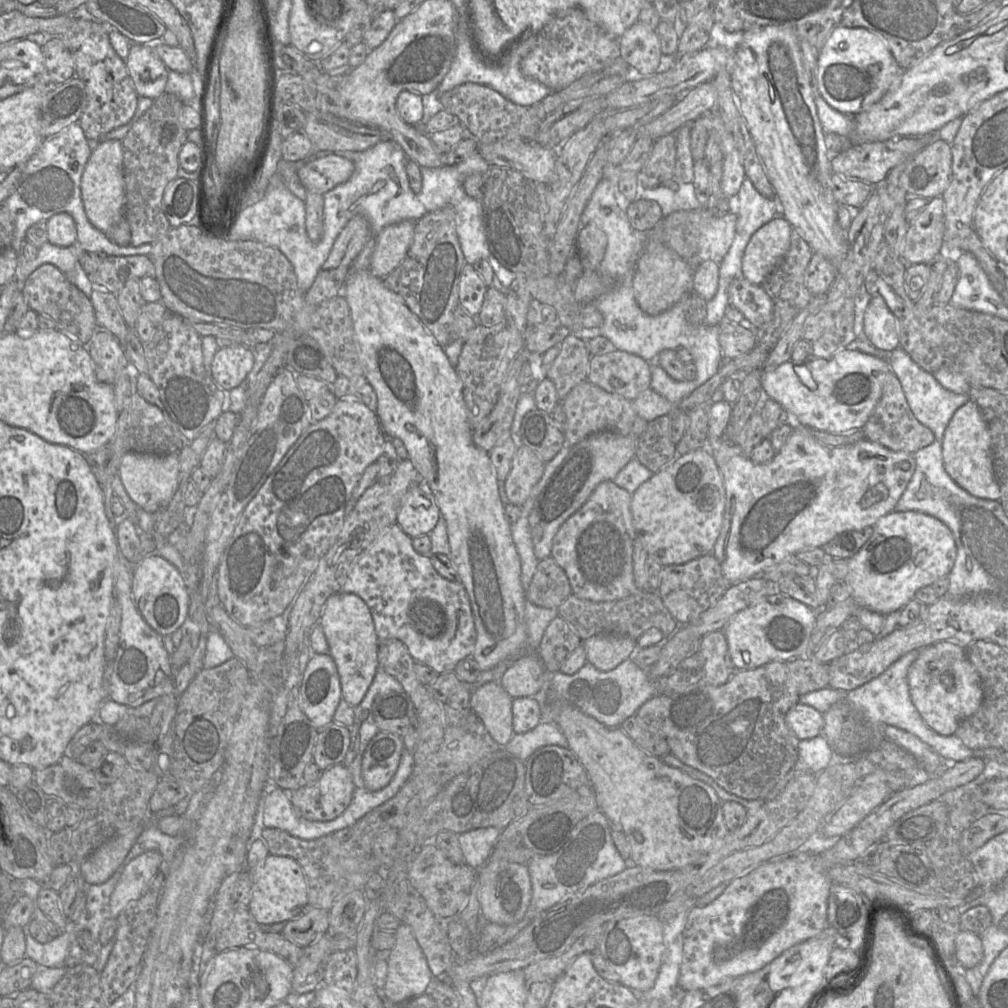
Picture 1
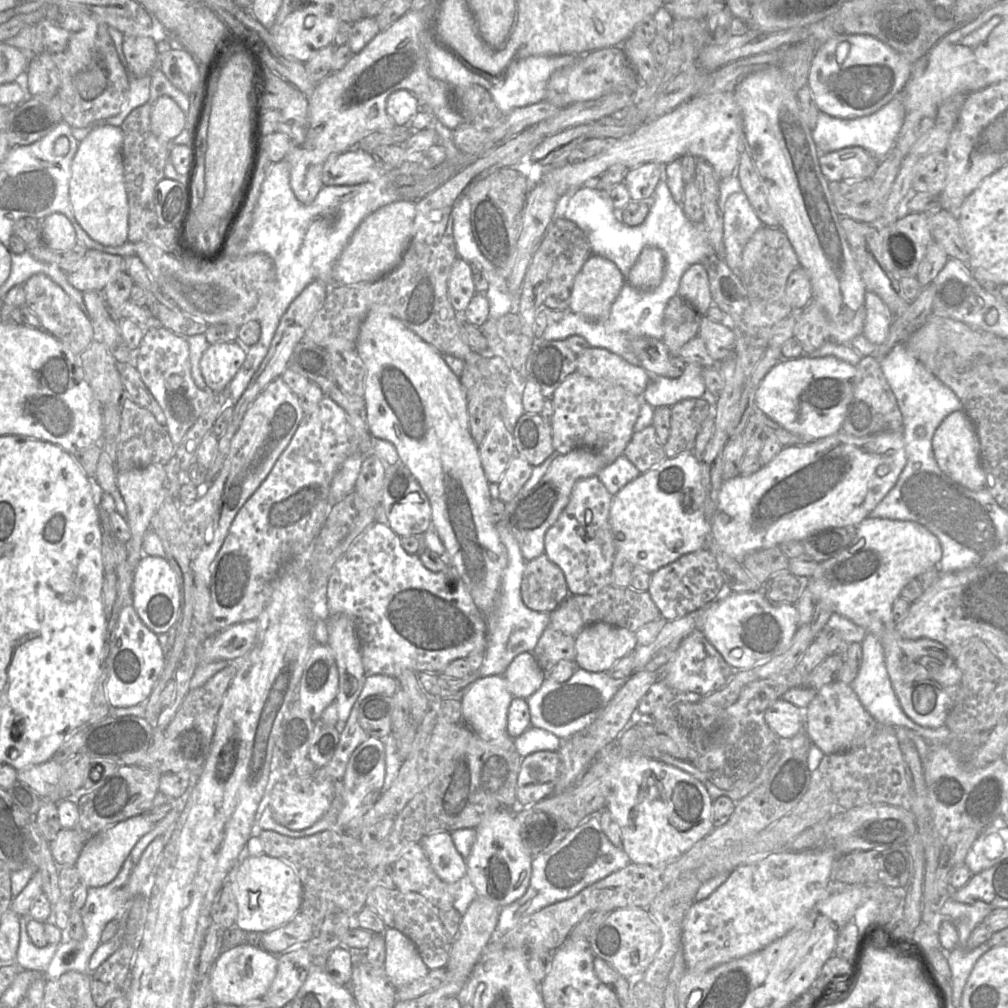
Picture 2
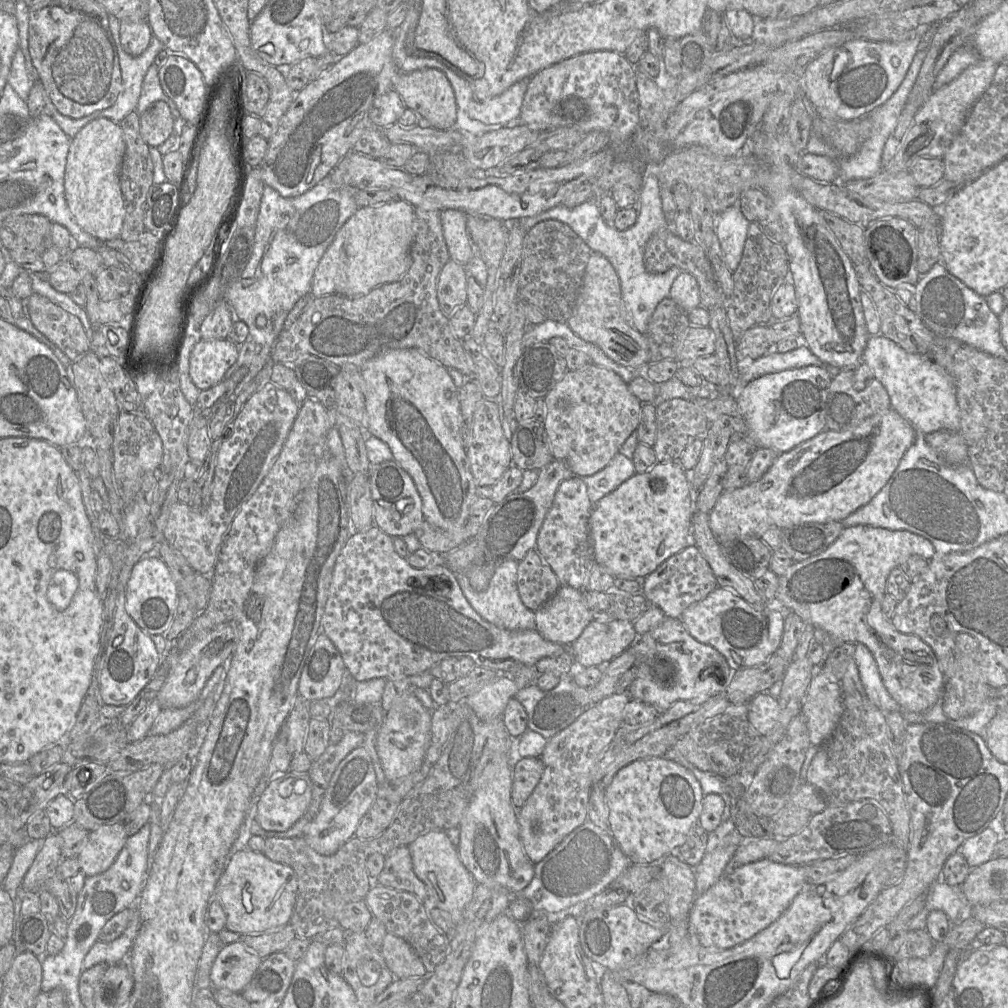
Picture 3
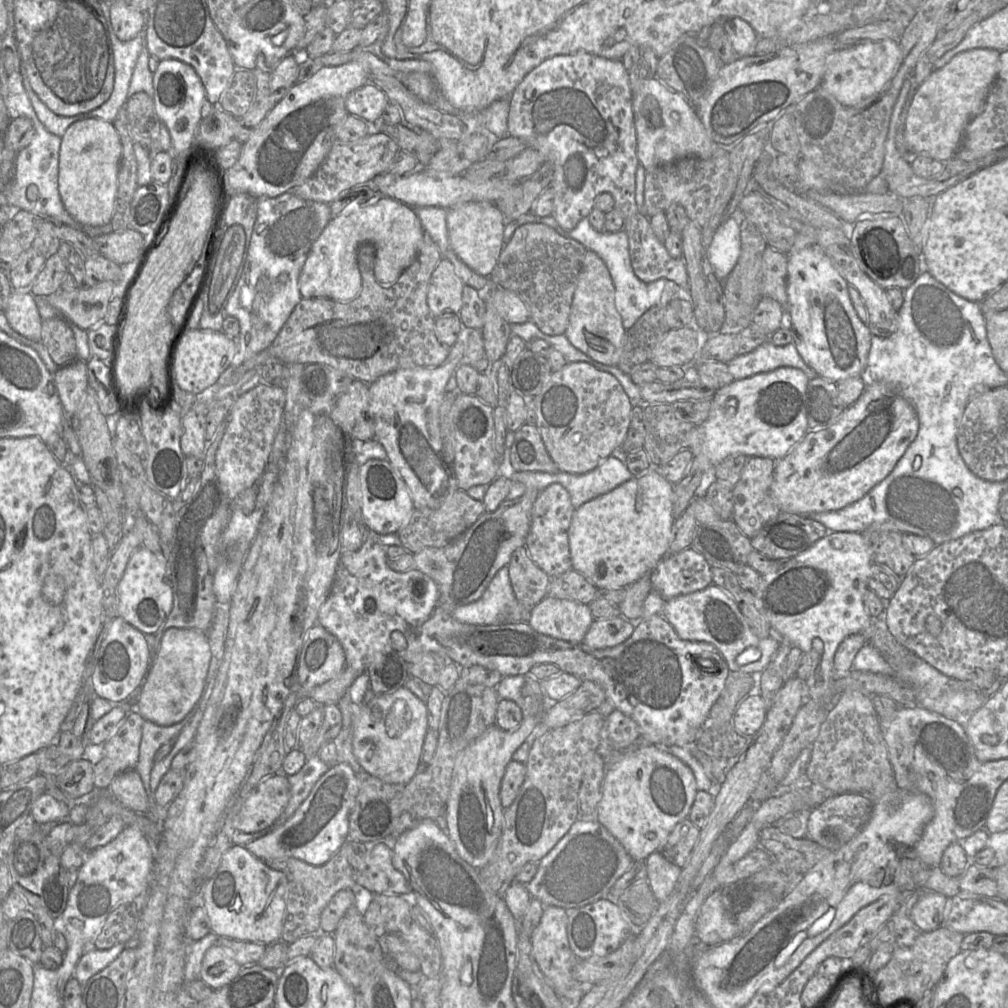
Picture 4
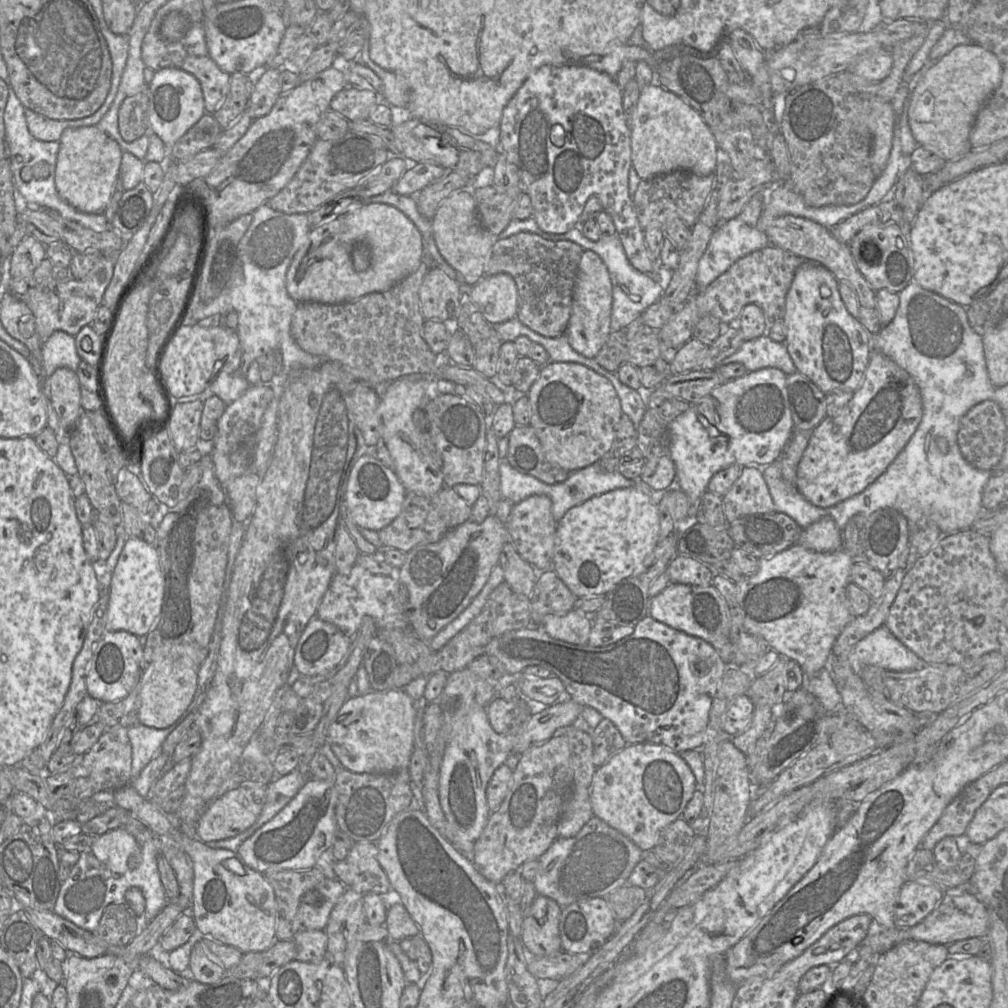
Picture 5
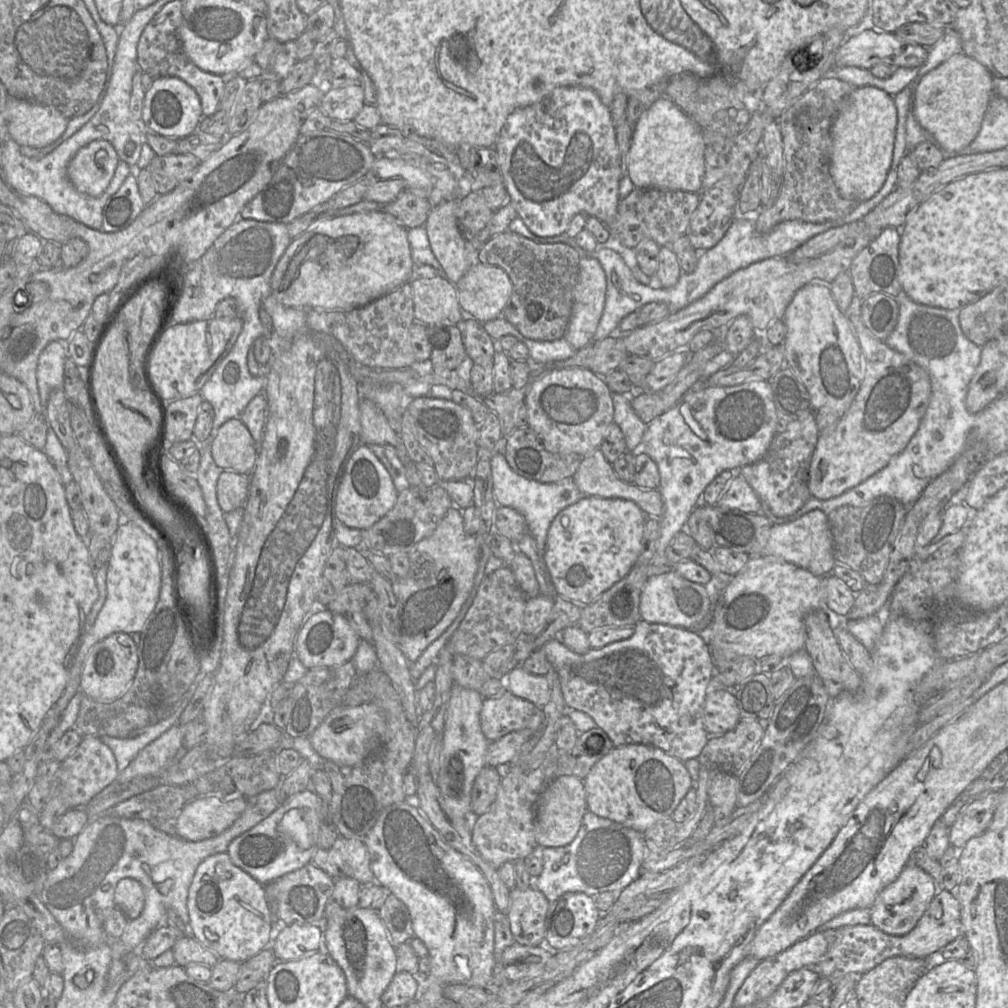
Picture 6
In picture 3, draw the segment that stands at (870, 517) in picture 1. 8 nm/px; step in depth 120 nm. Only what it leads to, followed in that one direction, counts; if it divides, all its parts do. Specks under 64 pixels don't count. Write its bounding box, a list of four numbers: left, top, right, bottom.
[709,408,915,538]

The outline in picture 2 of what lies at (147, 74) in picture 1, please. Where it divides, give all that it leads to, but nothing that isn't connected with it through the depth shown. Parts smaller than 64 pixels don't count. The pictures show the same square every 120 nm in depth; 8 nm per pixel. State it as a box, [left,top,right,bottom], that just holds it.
[123,36,159,77]

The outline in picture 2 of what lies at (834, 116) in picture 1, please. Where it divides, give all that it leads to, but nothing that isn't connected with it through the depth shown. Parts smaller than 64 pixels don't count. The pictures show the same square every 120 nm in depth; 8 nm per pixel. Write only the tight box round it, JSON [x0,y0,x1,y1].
[813,89,906,160]

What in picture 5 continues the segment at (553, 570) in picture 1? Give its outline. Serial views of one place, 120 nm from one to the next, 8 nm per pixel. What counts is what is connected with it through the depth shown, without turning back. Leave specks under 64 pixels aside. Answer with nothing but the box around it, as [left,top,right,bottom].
[499,541,539,597]

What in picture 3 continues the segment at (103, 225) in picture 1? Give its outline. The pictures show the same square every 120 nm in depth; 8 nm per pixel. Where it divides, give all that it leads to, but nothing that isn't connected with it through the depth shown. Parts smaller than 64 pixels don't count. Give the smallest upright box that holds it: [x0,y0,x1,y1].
[64,118,125,241]

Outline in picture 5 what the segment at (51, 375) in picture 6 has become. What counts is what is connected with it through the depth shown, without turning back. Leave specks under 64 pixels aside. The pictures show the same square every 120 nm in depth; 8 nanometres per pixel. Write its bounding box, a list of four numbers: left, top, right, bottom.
[42,331,81,377]

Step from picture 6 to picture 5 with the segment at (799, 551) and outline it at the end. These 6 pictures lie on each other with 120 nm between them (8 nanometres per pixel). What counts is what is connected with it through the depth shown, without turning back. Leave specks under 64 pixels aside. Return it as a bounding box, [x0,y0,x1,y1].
[797,516,842,552]

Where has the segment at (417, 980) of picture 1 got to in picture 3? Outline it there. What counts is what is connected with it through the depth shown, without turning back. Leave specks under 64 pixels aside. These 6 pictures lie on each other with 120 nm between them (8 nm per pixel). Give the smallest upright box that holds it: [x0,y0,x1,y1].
[381,932,429,979]

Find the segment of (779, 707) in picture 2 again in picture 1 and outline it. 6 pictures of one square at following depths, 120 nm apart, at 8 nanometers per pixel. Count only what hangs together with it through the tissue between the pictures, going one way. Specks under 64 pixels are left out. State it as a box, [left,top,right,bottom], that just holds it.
[785,702,824,740]

